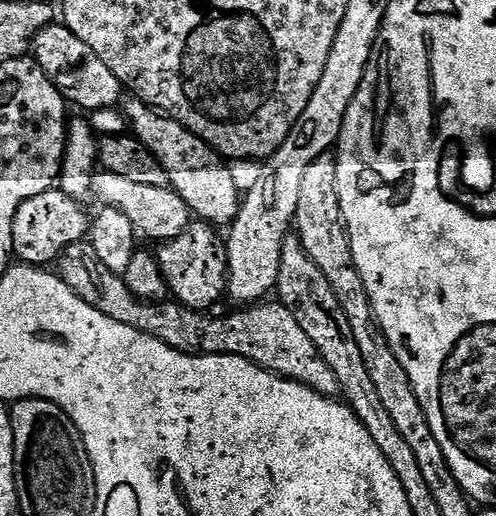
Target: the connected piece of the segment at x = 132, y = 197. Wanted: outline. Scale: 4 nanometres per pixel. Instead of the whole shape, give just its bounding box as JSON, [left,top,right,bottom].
[92,172,192,244]

